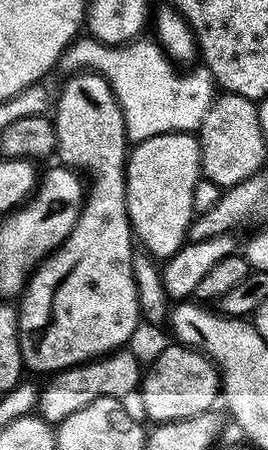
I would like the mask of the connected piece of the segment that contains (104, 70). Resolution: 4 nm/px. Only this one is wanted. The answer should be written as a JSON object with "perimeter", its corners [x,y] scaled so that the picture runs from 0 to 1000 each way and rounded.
{"perimeter":[[[522,84],[448,104],[373,96],[373,120],[358,120],[358,167],[388,171],[425,200],[463,247],[481,313],[631,302],[638,293],[743,296],[769,253],[791,240],[791,224],[813,211],[791,162],[772,149],[746,147],[735,160],[649,171],[623,222],[612,216],[612,142],[631,140],[631,129],[608,107],[545,87]]]}

